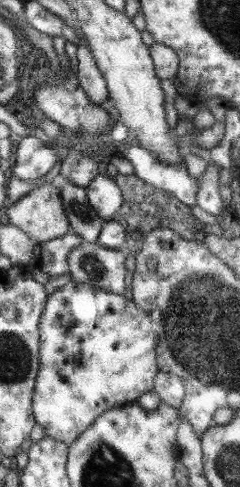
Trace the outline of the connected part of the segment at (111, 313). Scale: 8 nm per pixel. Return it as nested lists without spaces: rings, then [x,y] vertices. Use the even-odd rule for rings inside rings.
[[[74,281],[62,286],[58,290],[53,290],[46,300],[46,305],[40,320],[40,358],[39,372],[37,375],[37,385],[33,394],[33,415],[37,423],[44,428],[44,432],[54,439],[62,441],[64,444],[72,444],[85,434],[86,429],[97,422],[102,414],[112,407],[122,407],[136,402],[146,392],[152,390],[154,376],[158,375],[156,336],[152,332],[152,320],[148,312],[135,306],[132,300],[127,300],[124,295],[101,290],[93,285],[76,283]]]

